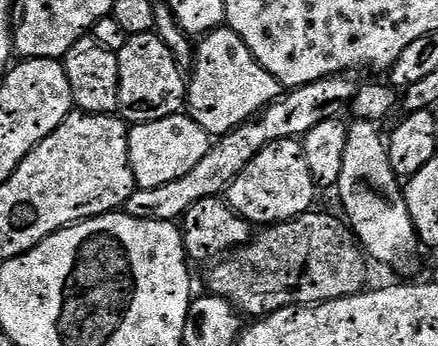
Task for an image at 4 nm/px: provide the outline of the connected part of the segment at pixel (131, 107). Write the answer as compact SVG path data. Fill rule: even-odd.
M155 32L129 36L126 47L116 54L118 59L119 116L129 126L154 123L158 119L179 114L186 105L186 77L174 59L170 47Z

